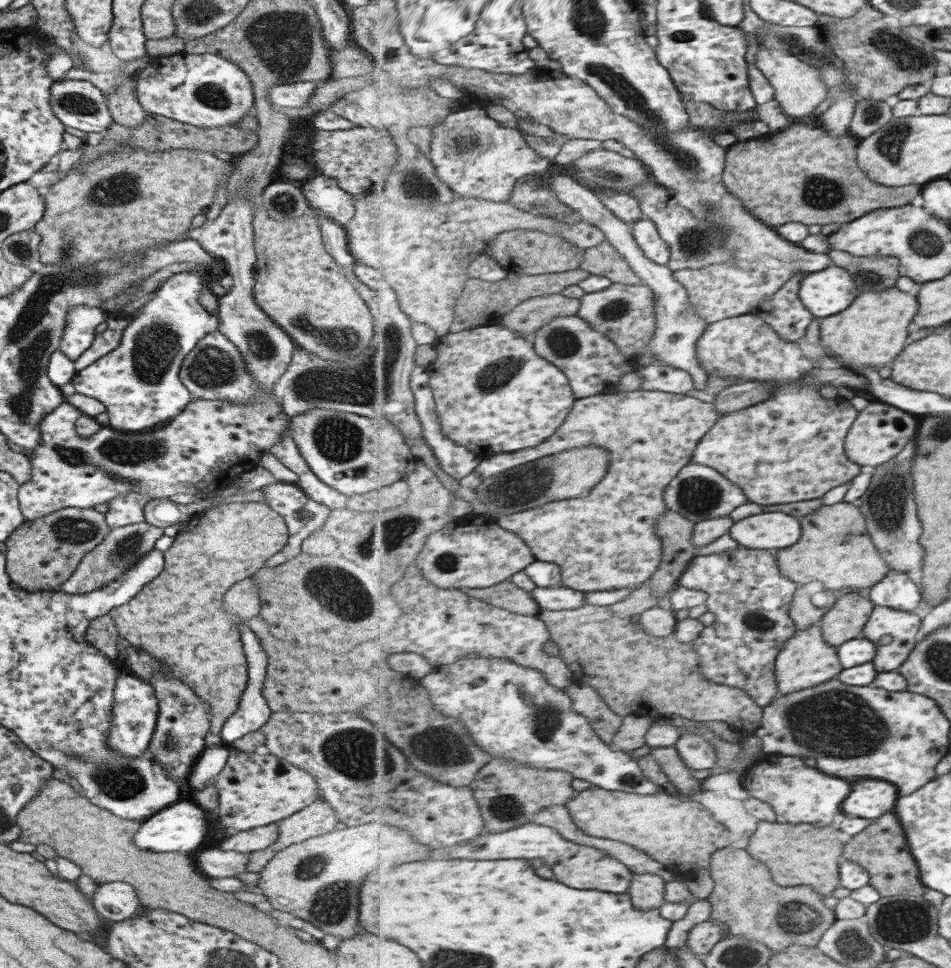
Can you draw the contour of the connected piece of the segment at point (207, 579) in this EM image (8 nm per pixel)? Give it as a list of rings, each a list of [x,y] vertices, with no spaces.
[[[233,502],[218,504],[192,517],[186,529],[173,537],[169,549],[162,552],[163,570],[148,582],[129,602],[116,606],[108,616],[115,623],[118,636],[133,647],[147,651],[151,656],[186,684],[197,698],[210,708],[209,730],[204,745],[218,745],[221,725],[237,708],[246,687],[247,664],[240,639],[245,622],[223,610],[224,592],[236,582],[251,577],[264,566],[266,560],[278,553],[288,539],[288,528],[283,519],[265,503]]]

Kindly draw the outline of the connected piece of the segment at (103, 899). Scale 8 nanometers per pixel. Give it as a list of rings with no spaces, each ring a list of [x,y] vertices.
[[[119,881],[99,884],[90,902],[101,918],[112,922],[131,918],[140,905],[134,888]]]

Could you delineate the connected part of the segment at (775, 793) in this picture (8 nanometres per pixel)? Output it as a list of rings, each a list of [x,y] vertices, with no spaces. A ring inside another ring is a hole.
[[[765,754],[759,762],[745,770],[742,776],[743,785],[751,796],[769,802],[777,814],[787,818],[787,822],[833,822],[835,816],[841,812],[841,806],[851,794],[853,786],[847,780],[833,778],[819,772],[817,768],[809,768],[807,764],[811,762],[800,756]]]

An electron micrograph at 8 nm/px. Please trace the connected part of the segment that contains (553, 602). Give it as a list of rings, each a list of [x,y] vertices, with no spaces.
[[[537,586],[535,590],[531,590],[531,595],[542,611],[575,609],[575,606],[583,606],[585,604],[583,594],[585,594],[583,591],[563,586],[547,586],[547,588]]]

